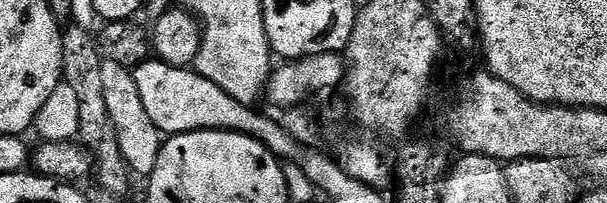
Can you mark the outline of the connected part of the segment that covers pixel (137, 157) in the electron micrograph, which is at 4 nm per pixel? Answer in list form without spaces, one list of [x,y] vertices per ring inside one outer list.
[[[108,60],[103,61],[103,97],[107,102],[107,112],[110,113],[111,124],[117,133],[122,158],[128,169],[134,175],[148,176],[155,168],[161,152],[163,135],[151,122],[139,96],[138,85],[133,79],[134,71],[123,64],[115,64]]]

